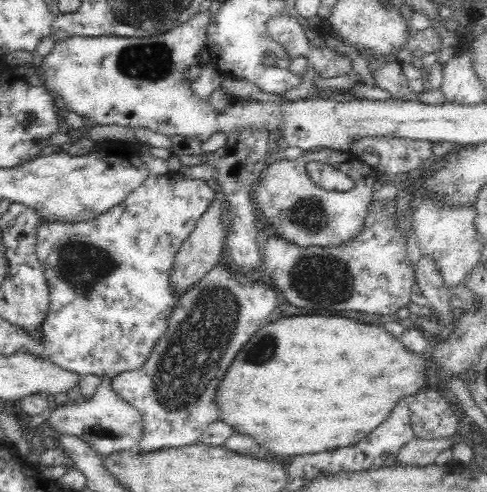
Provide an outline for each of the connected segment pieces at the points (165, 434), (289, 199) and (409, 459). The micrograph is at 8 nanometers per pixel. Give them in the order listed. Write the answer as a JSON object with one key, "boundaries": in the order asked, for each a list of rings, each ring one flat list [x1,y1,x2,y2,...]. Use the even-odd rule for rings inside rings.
{"boundaries":[[[222,264,214,266,204,278,177,298,168,328,162,338,156,340,141,370,123,373,111,380,114,392,141,414,143,437,137,448,139,452,156,452,199,442,208,425,219,420,220,409,214,403,218,384,226,376,230,364,244,348,244,344,266,325,266,320,269,320,268,317,276,304,276,293,267,280,242,284,236,281,234,273]],[[326,148,306,151,296,160,274,162,263,170,255,190,256,209,265,224,274,229,274,236,284,237,290,243,300,247,341,245,351,241,362,230,368,205,376,199,376,182,376,170,351,152],[310,163,333,167,347,174,353,180,352,188,346,192,322,188,308,175,307,166]],[[414,437,410,442,395,454,397,463,410,466,426,466,434,463,434,459,443,450,450,449,454,446,454,438,440,438,440,440,424,440,423,438]]]}

